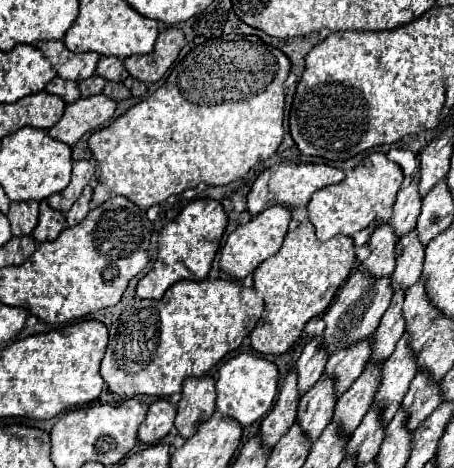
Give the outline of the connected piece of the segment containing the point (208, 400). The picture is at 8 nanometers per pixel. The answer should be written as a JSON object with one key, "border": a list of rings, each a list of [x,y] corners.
{"border":[[[189,377],[183,381],[183,393],[177,407],[175,427],[183,439],[193,437],[199,423],[215,413],[215,381],[213,377]]]}

